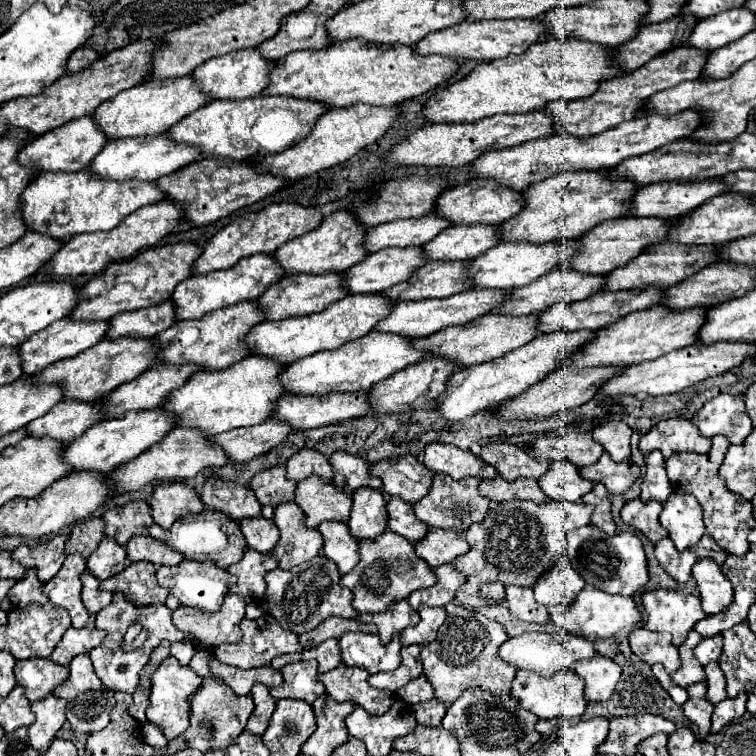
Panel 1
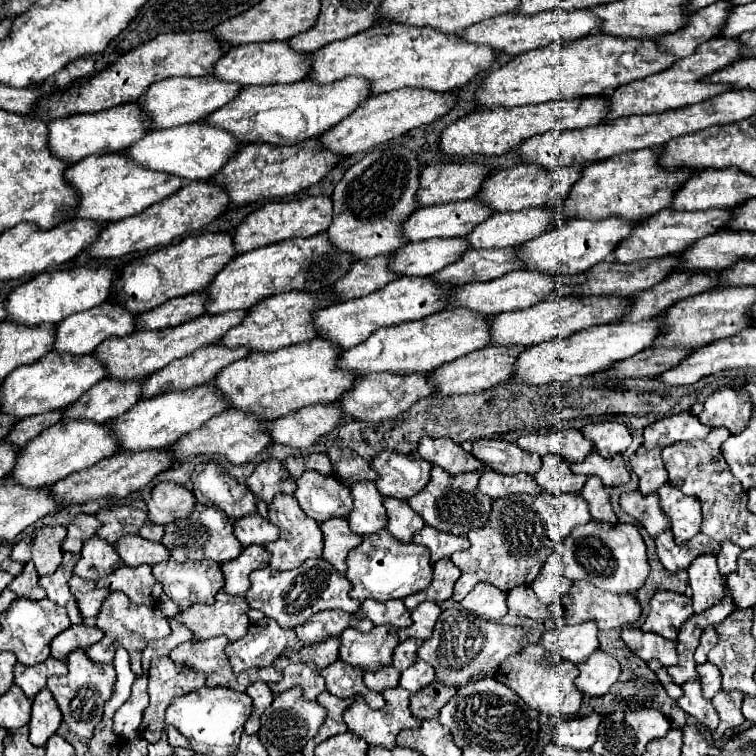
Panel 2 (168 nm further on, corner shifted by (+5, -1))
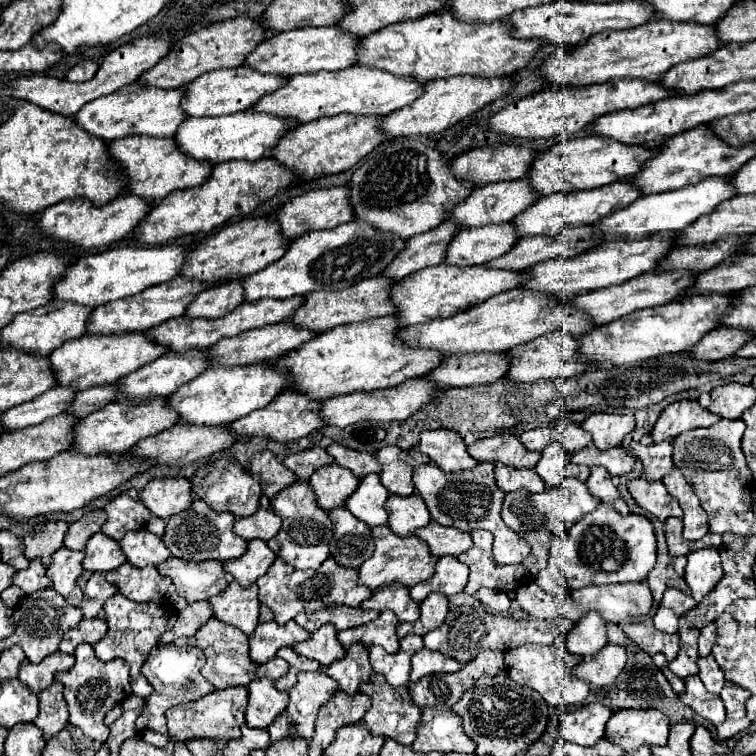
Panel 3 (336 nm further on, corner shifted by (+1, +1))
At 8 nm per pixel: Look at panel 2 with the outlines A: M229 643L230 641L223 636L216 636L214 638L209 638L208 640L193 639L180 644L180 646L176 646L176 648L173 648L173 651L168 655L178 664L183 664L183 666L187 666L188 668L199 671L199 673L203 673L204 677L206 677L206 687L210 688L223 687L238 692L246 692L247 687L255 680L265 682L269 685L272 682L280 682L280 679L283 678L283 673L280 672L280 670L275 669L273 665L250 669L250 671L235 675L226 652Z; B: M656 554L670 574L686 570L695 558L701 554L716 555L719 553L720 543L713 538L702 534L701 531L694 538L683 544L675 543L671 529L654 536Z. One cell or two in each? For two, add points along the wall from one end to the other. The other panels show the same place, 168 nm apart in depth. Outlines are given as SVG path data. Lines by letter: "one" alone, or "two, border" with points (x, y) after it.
A: one
B: one

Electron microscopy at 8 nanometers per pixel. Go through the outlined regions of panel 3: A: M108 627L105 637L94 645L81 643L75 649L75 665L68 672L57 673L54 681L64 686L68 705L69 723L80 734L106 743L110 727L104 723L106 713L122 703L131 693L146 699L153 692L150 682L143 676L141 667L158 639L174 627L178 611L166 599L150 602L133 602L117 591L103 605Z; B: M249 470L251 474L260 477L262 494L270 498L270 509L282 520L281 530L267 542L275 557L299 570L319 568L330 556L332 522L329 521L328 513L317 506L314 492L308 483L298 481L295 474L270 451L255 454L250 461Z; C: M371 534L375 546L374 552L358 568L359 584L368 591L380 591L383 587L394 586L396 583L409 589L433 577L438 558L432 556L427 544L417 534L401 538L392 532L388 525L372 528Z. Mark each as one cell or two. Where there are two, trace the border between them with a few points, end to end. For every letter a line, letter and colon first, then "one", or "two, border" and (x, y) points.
A: two, border (93, 645), (94, 655), (98, 659), (107, 661), (119, 657), (127, 665), (132, 692)
B: two, border (297, 481), (295, 480), (287, 487), (281, 489), (270, 499)
C: one

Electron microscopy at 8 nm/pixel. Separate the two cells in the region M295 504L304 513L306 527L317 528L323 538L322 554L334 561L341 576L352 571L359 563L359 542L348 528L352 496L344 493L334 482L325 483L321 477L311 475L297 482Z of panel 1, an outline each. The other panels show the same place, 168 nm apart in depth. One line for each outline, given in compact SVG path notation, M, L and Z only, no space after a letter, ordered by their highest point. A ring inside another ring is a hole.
M311 475L297 482L295 504L304 513L306 527L317 528L323 521L347 523L352 496L334 482L325 483L321 477Z
M323 521L317 525L323 538L322 554L334 561L341 576L359 563L359 542L350 533L347 523Z

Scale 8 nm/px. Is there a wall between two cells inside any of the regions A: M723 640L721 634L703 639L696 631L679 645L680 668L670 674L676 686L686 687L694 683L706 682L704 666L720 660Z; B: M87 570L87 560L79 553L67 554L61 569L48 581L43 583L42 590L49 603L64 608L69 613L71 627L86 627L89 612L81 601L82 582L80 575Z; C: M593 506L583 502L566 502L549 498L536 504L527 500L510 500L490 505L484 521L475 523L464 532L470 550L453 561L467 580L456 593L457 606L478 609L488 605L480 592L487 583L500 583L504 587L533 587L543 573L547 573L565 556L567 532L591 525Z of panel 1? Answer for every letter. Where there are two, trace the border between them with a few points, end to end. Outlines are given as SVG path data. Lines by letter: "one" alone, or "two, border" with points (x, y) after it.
A: two, border (702, 638), (693, 649), (693, 652), (694, 656), (703, 666)
B: one
C: one

